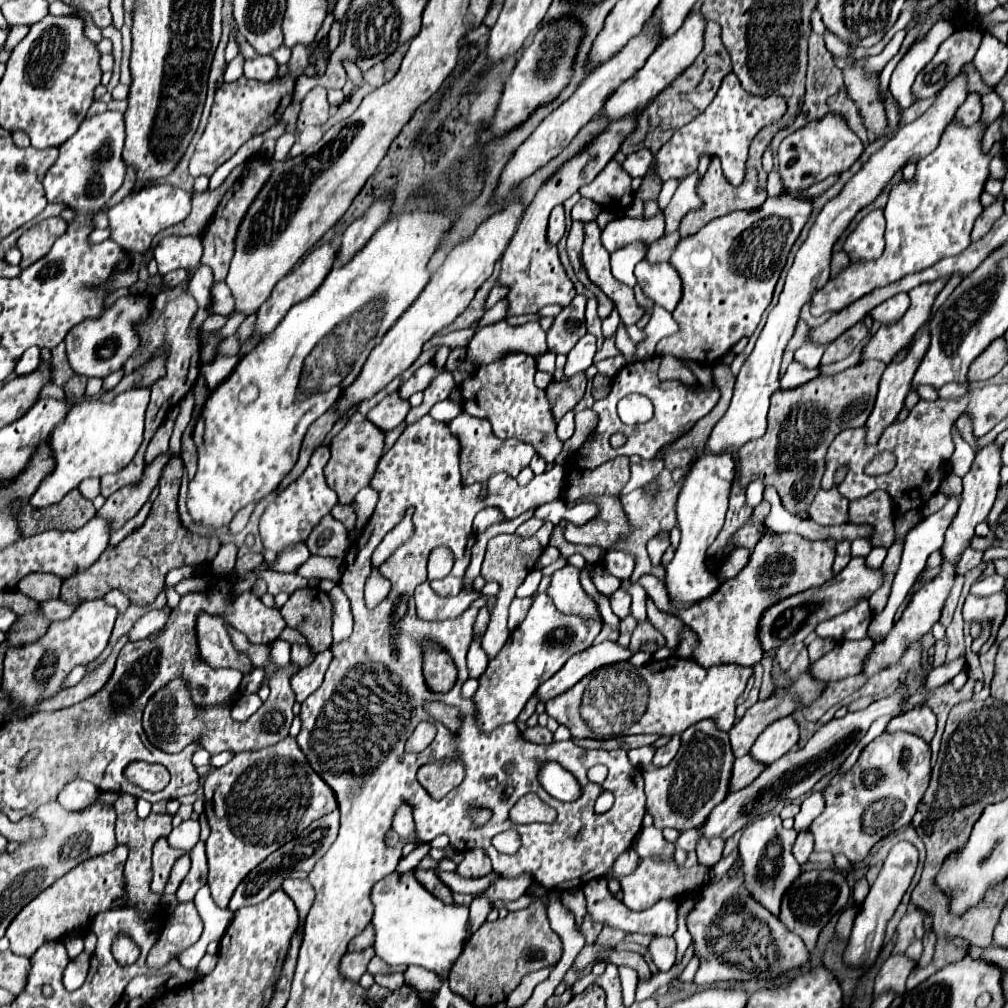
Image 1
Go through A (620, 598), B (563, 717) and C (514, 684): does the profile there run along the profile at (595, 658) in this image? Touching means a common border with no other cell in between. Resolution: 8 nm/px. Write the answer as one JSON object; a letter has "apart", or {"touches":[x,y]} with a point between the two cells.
{"A":"apart","B":{"touches":[564,691]},"C":{"touches":[563,665]}}

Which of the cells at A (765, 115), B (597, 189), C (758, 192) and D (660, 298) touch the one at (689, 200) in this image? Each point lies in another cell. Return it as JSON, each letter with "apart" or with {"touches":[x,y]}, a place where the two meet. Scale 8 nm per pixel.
{"A":{"touches":[688,175]},"B":"apart","C":{"touches":[694,209]},"D":"apart"}

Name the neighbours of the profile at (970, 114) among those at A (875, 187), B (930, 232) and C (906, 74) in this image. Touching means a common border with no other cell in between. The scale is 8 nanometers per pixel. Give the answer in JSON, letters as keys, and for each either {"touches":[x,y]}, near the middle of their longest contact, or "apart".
{"A":{"touches":[958,106]},"B":{"touches":[964,125]},"C":"apart"}

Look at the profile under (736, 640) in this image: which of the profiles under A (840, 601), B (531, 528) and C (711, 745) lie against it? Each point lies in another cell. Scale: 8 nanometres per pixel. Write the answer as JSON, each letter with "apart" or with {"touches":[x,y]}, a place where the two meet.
{"A":{"touches":[779,601]},"B":"apart","C":"apart"}

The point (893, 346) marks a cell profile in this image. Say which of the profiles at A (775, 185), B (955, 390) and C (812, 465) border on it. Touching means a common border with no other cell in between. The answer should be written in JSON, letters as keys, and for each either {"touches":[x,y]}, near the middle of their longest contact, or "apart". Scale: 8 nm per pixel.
{"A":"apart","B":"apart","C":{"touches":[875,359]}}

